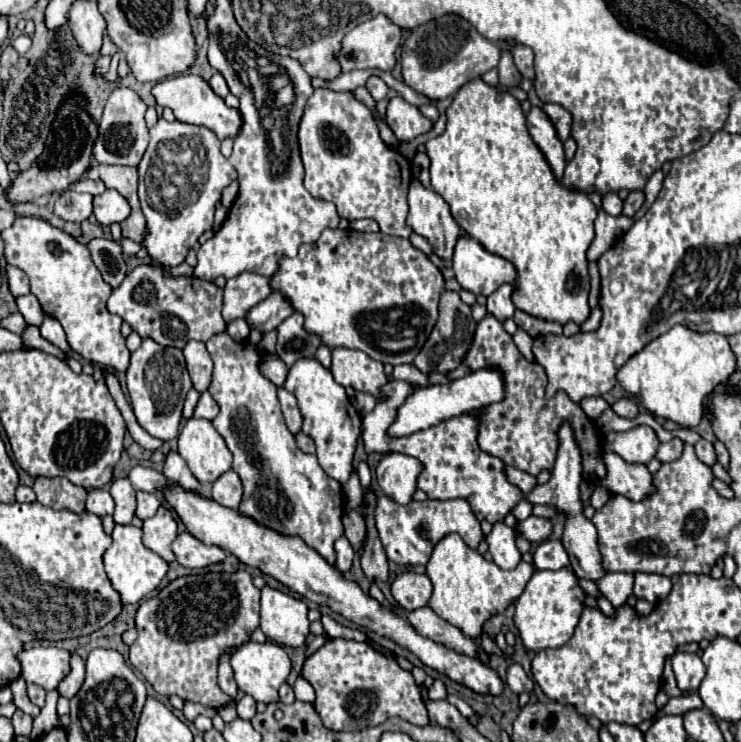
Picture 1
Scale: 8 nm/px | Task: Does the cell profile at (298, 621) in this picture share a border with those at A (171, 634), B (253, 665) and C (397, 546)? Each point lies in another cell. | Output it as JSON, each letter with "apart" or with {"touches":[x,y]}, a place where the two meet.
{"A":{"touches":[259,608]},"B":{"touches":[275,643]},"C":"apart"}

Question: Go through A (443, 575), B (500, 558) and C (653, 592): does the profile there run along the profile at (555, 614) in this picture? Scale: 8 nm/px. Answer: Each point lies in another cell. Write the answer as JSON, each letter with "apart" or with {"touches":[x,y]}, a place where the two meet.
{"A":{"touches":[524,587]},"B":"apart","C":"apart"}

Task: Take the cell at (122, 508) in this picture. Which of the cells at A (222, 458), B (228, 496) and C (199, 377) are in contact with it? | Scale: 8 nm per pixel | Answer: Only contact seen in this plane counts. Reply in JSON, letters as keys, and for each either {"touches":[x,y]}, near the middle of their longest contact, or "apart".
{"A":"apart","B":"apart","C":"apart"}

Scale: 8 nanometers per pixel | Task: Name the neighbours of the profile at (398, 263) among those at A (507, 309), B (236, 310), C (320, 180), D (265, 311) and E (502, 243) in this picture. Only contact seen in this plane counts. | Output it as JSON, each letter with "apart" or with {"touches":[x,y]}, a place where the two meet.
{"A":"apart","B":{"touches":[270,286]},"C":{"touches":[393,235]},"D":{"touches":[286,299]},"E":"apart"}

